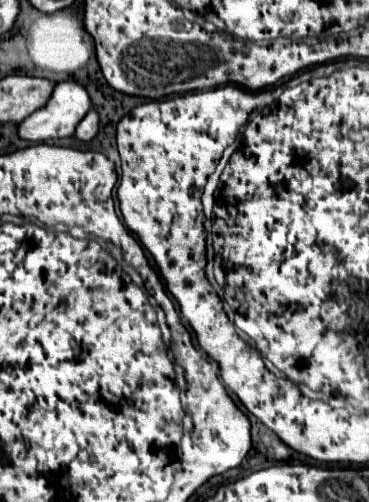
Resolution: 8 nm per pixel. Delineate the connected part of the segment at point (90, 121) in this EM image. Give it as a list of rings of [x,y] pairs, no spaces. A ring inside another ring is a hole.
[[[90,109],[90,113],[86,113],[84,119],[78,123],[74,137],[80,139],[80,141],[90,141],[92,137],[96,137],[96,133],[98,133],[98,125],[100,125],[100,121],[98,121],[98,113],[96,113],[94,109]]]

